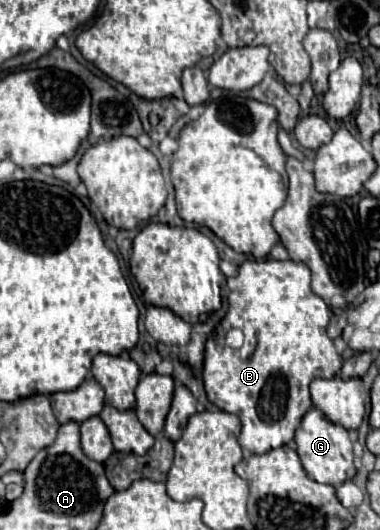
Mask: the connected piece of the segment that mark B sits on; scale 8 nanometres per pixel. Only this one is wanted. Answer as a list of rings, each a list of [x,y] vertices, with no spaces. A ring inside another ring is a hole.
[[[264,259],[264,261],[244,261],[238,267],[238,275],[229,278],[227,286],[230,288],[228,295],[228,311],[224,315],[224,319],[216,325],[216,329],[210,333],[208,341],[206,341],[206,351],[204,351],[204,369],[202,369],[202,379],[204,379],[204,389],[206,395],[210,399],[210,403],[214,403],[218,409],[234,413],[240,417],[242,421],[242,431],[238,435],[238,443],[242,449],[250,451],[250,453],[266,453],[268,449],[276,449],[280,445],[286,445],[294,439],[294,431],[300,425],[304,413],[312,407],[312,399],[310,399],[310,391],[308,385],[312,379],[322,375],[324,369],[324,377],[334,377],[340,367],[342,367],[342,357],[338,355],[334,341],[326,335],[326,327],[330,321],[330,307],[324,303],[322,297],[318,297],[312,287],[310,287],[310,269],[306,263],[298,263],[298,261],[276,261],[276,259]],[[282,383],[284,383],[284,415],[282,415]]]

